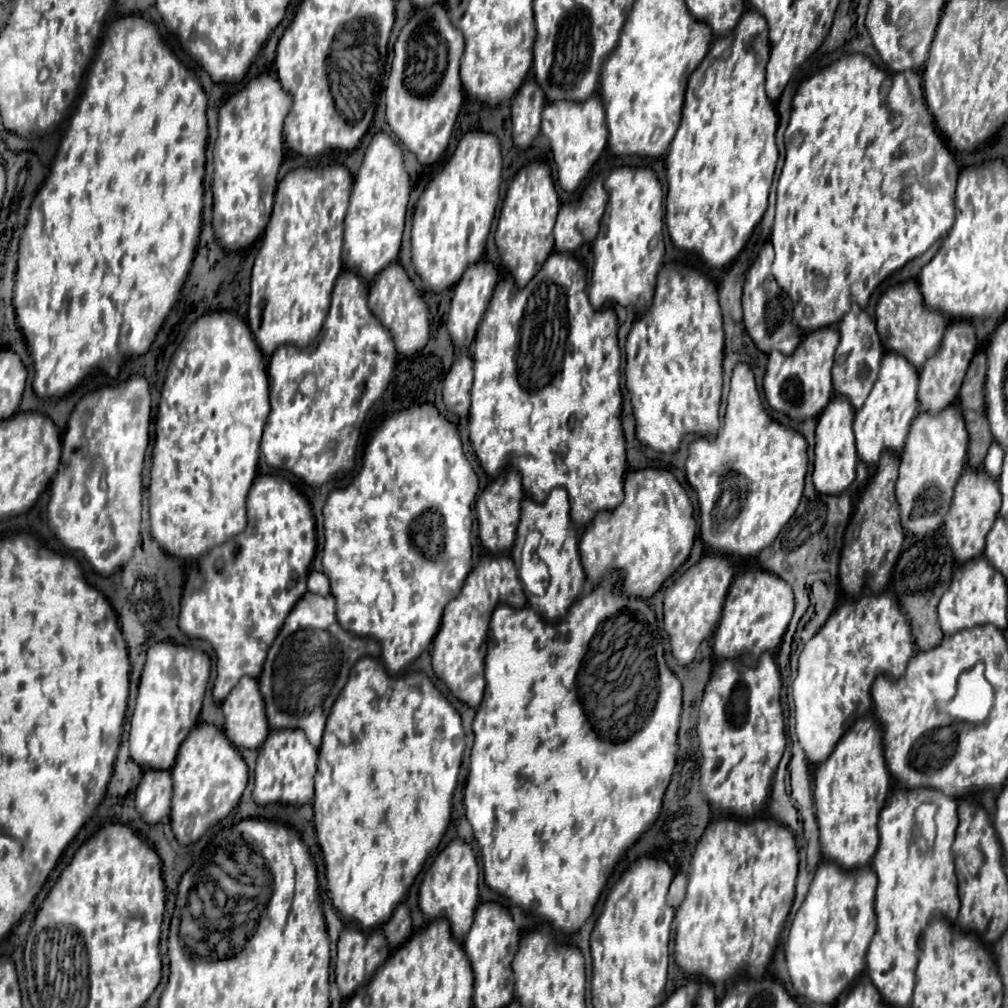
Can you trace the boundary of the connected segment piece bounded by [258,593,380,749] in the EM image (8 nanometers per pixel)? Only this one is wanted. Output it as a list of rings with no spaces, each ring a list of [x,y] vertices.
[[[306,593],[296,607],[290,611],[290,615],[286,617],[284,627],[280,629],[278,637],[274,639],[266,663],[264,663],[264,671],[258,677],[258,685],[260,685],[260,693],[262,693],[262,681],[264,681],[264,703],[266,703],[266,715],[268,715],[268,723],[272,729],[304,729],[308,741],[318,749],[322,743],[322,733],[324,733],[324,725],[328,719],[328,713],[336,701],[336,697],[340,695],[340,691],[344,689],[350,669],[354,667],[354,663],[360,657],[380,657],[380,643],[370,639],[370,637],[356,637],[352,633],[348,633],[338,621],[336,621],[336,599],[332,595],[328,597],[316,597],[314,593]]]

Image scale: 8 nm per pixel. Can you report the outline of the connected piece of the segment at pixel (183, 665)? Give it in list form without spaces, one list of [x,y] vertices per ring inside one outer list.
[[[156,643],[148,649],[130,729],[130,755],[142,769],[172,769],[178,747],[198,723],[208,677],[210,659],[202,651],[172,643]]]

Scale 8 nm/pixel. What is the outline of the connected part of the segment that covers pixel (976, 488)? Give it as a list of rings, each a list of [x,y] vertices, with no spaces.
[[[966,467],[958,485],[956,485],[954,501],[952,501],[946,521],[944,521],[944,535],[948,537],[948,545],[952,549],[952,555],[960,565],[964,565],[964,561],[974,561],[976,557],[982,555],[986,535],[992,529],[998,513],[1000,513],[1000,485],[998,485],[998,481],[988,477],[982,471],[972,471],[970,467]]]

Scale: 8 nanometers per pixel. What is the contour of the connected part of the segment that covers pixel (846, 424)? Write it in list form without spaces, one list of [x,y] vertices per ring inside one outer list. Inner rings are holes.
[[[834,397],[822,417],[818,417],[816,425],[816,457],[814,457],[814,473],[812,481],[820,495],[838,495],[856,479],[856,443],[852,433],[852,417],[854,409],[844,401],[844,397]]]

